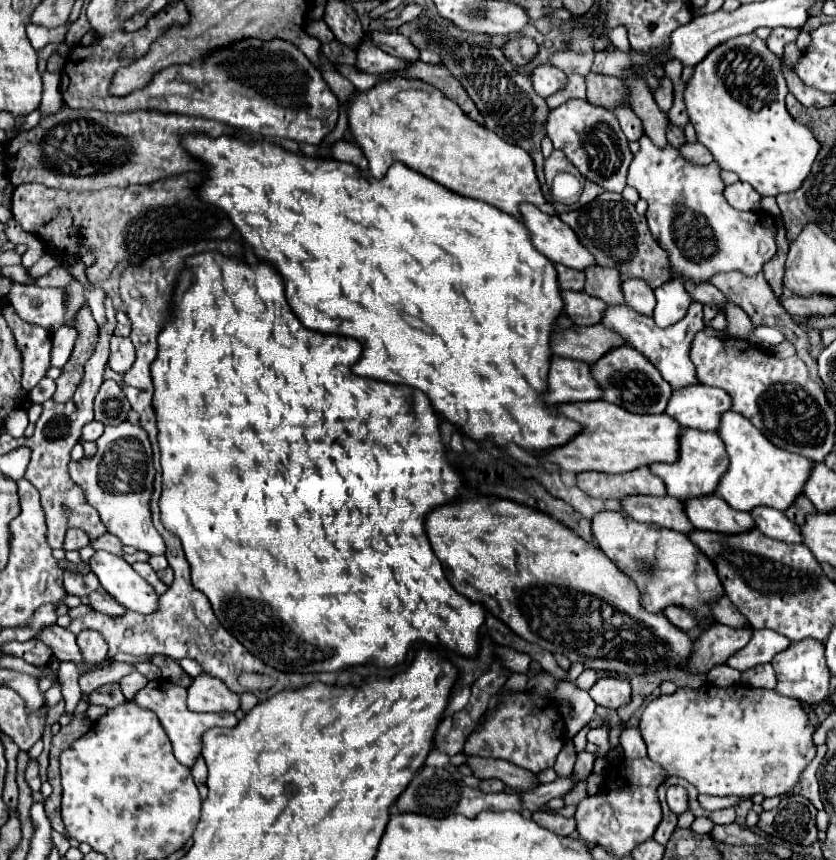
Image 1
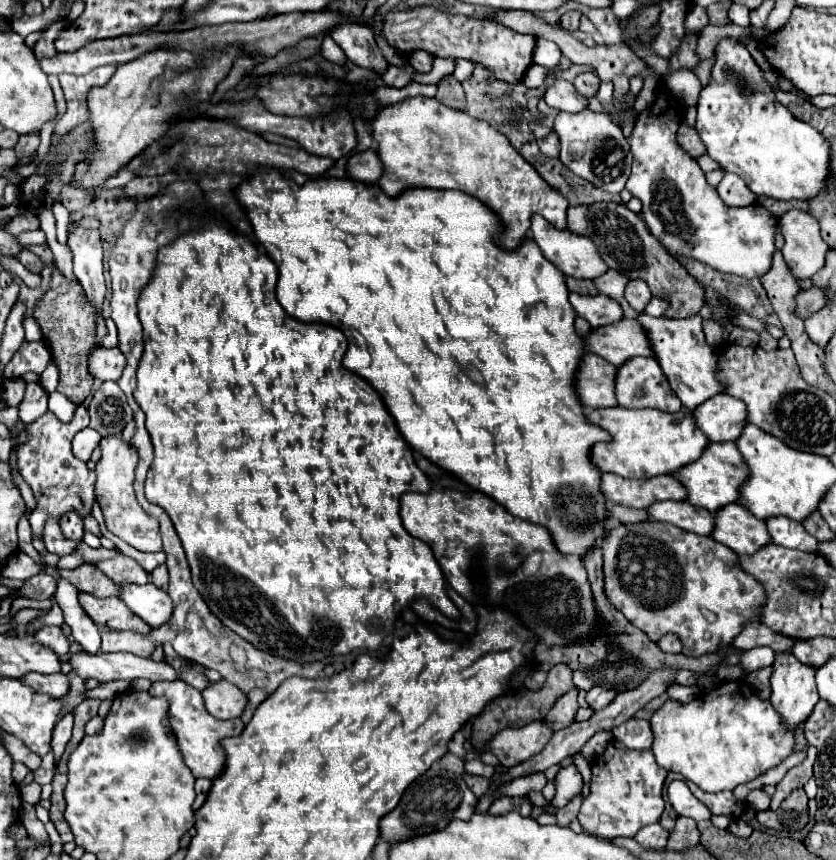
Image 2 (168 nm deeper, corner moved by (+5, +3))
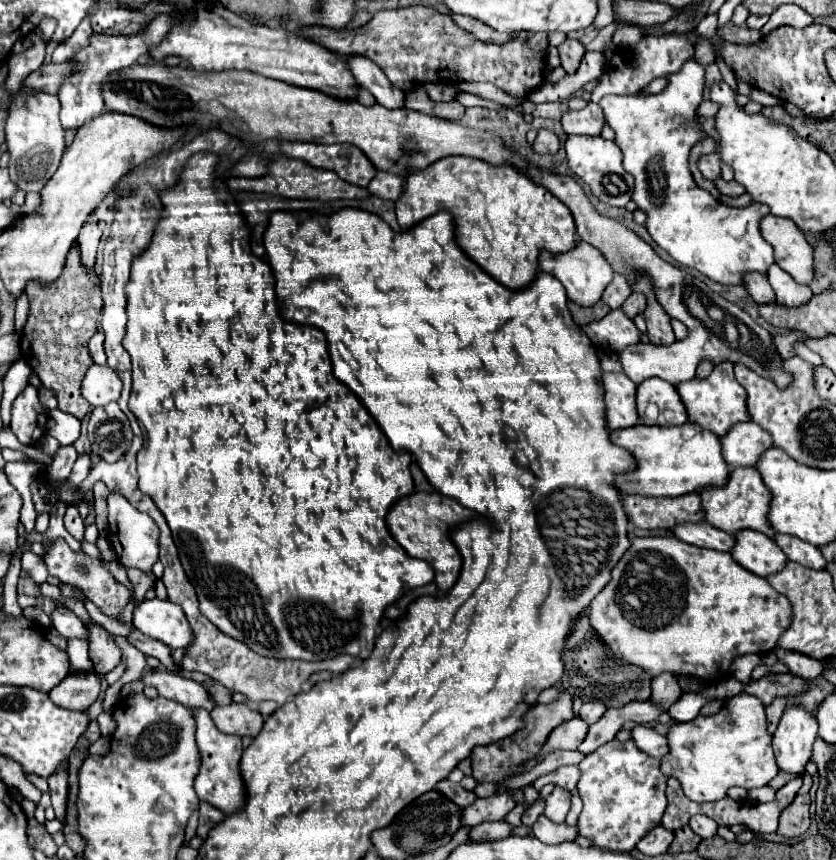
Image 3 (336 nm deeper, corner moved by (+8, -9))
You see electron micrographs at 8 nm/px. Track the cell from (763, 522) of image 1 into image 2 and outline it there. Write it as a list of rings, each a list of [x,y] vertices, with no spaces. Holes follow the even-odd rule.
[[[785,516],[769,518],[767,528],[773,542],[779,546],[803,550],[803,552],[817,552],[819,542],[813,536],[809,536],[809,532],[805,532],[805,528],[795,520],[789,520]]]

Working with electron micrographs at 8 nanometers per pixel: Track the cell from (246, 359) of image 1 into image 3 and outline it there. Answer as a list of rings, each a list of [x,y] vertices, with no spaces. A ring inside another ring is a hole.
[[[198,152],[192,156],[192,160],[188,160],[178,184],[162,192],[160,198],[164,212],[150,246],[132,262],[132,276],[126,286],[128,324],[124,348],[132,356],[132,394],[128,408],[138,418],[144,436],[144,446],[138,452],[140,490],[150,496],[164,514],[172,530],[180,562],[196,590],[200,612],[220,632],[244,642],[256,654],[276,660],[316,662],[340,654],[364,656],[374,650],[376,630],[386,608],[396,604],[404,592],[426,586],[434,580],[434,570],[430,564],[426,560],[406,556],[406,550],[392,538],[386,526],[386,514],[394,502],[414,492],[410,476],[410,454],[392,450],[388,438],[370,416],[370,412],[366,412],[366,406],[360,402],[360,398],[332,374],[332,360],[324,332],[314,326],[300,326],[282,320],[282,316],[278,316],[272,268],[248,250],[250,244],[246,222],[236,208],[234,198],[228,194],[228,188],[218,182],[224,176],[264,176],[266,164],[262,164],[262,158],[246,156],[220,176],[216,176],[216,164],[218,158],[214,154]]]

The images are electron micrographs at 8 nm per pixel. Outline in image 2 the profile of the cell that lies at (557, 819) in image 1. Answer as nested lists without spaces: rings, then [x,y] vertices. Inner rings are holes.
[[[577,794],[577,796],[575,796],[575,798],[573,798],[569,804],[567,804],[567,806],[559,808],[559,810],[555,812],[557,824],[559,824],[559,826],[569,826],[569,822],[577,818],[579,808],[581,808],[581,802],[583,802],[583,796],[581,796],[581,794]]]

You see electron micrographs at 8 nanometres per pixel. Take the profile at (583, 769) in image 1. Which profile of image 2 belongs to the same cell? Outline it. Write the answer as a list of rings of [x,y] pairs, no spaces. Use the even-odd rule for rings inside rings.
[[[571,764],[567,768],[561,768],[555,776],[555,798],[551,800],[553,808],[563,808],[577,792],[583,788],[583,778],[577,772],[577,768]]]

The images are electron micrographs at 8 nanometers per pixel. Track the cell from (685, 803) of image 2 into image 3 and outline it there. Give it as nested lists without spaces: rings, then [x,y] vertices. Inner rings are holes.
[[[698,814],[698,816],[692,816],[692,818],[690,818],[690,828],[692,828],[698,836],[702,836],[702,838],[712,838],[712,836],[716,834],[718,824],[716,824],[712,818]]]

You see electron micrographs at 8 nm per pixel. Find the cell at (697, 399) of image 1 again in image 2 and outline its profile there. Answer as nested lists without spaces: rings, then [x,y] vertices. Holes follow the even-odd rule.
[[[729,394],[709,398],[695,408],[693,416],[711,442],[737,442],[741,428],[747,424],[745,404]]]

